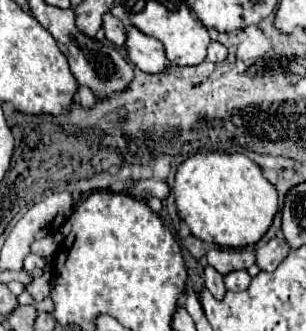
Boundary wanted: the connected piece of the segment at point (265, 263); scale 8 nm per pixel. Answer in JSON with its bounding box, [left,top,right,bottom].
[256,237,290,271]

